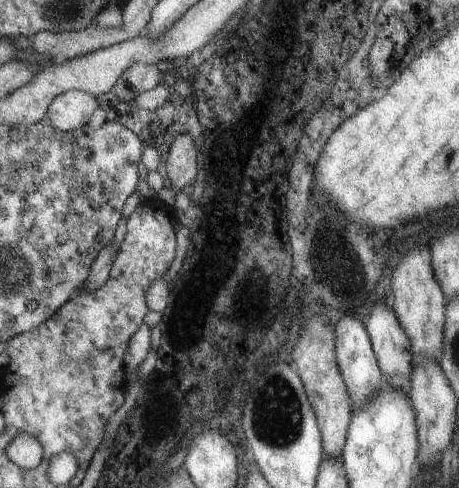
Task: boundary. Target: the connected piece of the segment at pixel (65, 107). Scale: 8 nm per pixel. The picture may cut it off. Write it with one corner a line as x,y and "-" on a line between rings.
70,90
56,96
49,105
49,124
60,131
70,131
88,125
99,108
97,98
83,91

